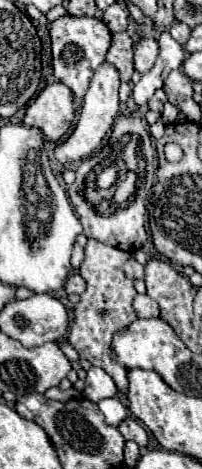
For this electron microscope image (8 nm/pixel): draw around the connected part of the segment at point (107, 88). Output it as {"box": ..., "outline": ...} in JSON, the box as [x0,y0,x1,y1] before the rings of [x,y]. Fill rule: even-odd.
{"box":[54,64,120,164],"outline":[[[102,64],[96,70],[96,74],[92,76],[92,80],[90,80],[90,88],[88,88],[88,92],[84,96],[80,118],[78,118],[78,124],[76,124],[74,132],[68,136],[68,140],[64,140],[54,150],[54,156],[56,156],[56,160],[60,164],[72,164],[72,162],[78,162],[82,158],[88,158],[102,144],[104,136],[112,128],[112,122],[114,122],[114,118],[118,114],[118,86],[120,86],[118,70],[108,66],[108,64]]]}

